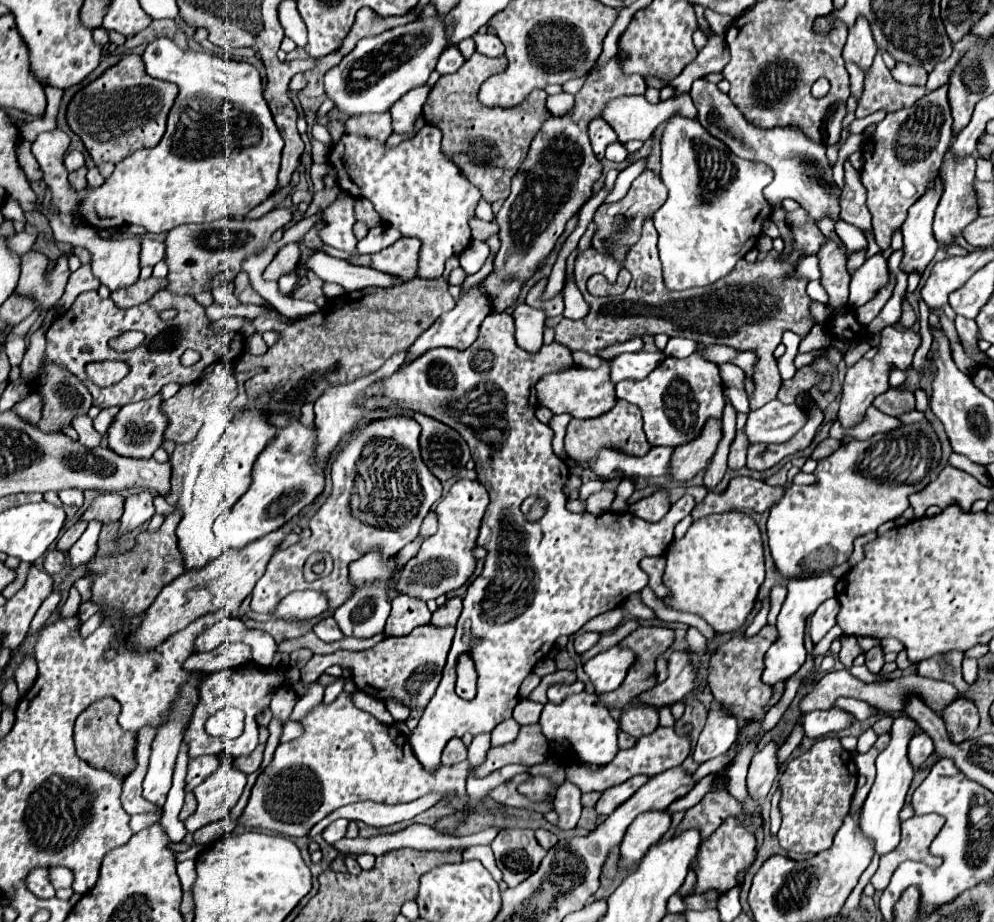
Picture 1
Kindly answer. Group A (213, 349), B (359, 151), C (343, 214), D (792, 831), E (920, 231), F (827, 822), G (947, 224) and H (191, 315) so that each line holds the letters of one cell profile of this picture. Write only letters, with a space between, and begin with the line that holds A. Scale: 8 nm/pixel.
A H
B
C
D F
E
G

